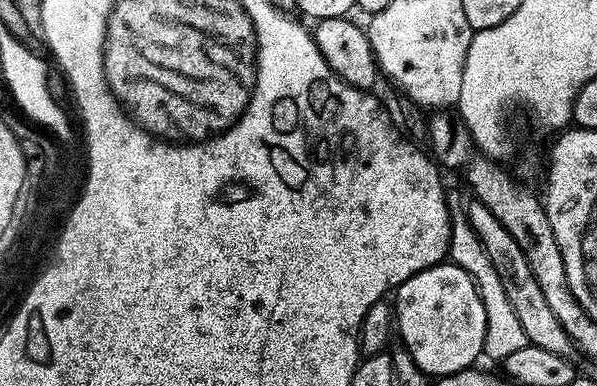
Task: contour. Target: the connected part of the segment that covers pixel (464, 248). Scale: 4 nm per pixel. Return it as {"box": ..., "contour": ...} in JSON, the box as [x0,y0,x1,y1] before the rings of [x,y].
{"box":[446,191,528,361],"contour":[[[453,191],[446,194],[449,211],[449,251],[448,258],[463,268],[463,270],[472,277],[478,295],[485,307],[486,333],[484,339],[483,353],[490,355],[497,361],[503,361],[507,355],[528,344],[523,327],[520,326],[519,319],[516,318],[515,311],[512,310],[511,303],[507,302],[507,295],[504,294],[503,283],[496,274],[495,267],[491,264],[491,259],[487,258],[487,253],[483,249],[482,243],[479,242],[478,236],[475,235],[469,220],[466,218],[464,202]]]}

